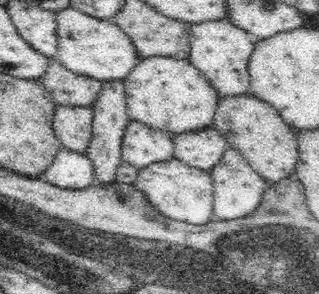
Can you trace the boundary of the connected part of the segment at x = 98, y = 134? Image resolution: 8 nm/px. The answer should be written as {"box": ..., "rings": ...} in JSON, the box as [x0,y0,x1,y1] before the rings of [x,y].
{"box":[86,79,130,185],"rings":[[[110,79],[102,82],[102,91],[91,108],[94,111],[92,121],[92,139],[86,155],[92,162],[94,177],[102,185],[116,181],[116,171],[123,162],[121,149],[124,133],[130,117],[127,111],[125,85],[122,79]]]}

